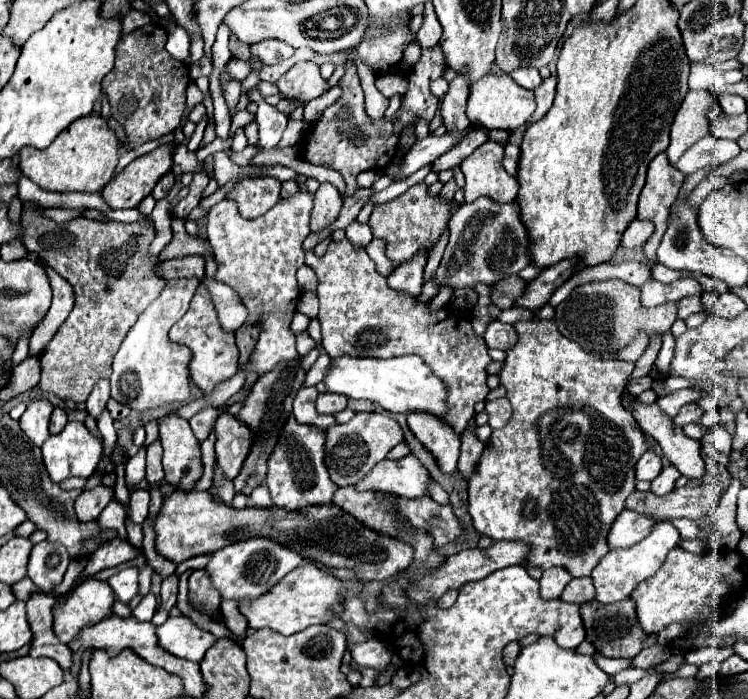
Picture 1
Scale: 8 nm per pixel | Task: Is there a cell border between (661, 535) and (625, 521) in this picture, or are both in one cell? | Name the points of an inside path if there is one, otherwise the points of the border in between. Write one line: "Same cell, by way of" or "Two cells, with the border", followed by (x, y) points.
Two cells, with the border (609, 551), (631, 548), (650, 534), (655, 523)

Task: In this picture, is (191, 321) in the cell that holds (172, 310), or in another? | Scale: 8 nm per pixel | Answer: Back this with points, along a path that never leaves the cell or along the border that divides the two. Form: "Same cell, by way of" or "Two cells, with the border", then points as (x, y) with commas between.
Two cells, with the border (190, 349), (183, 347), (183, 344), (175, 343), (169, 337), (169, 333), (172, 326), (188, 311), (190, 302), (196, 295), (196, 292)

